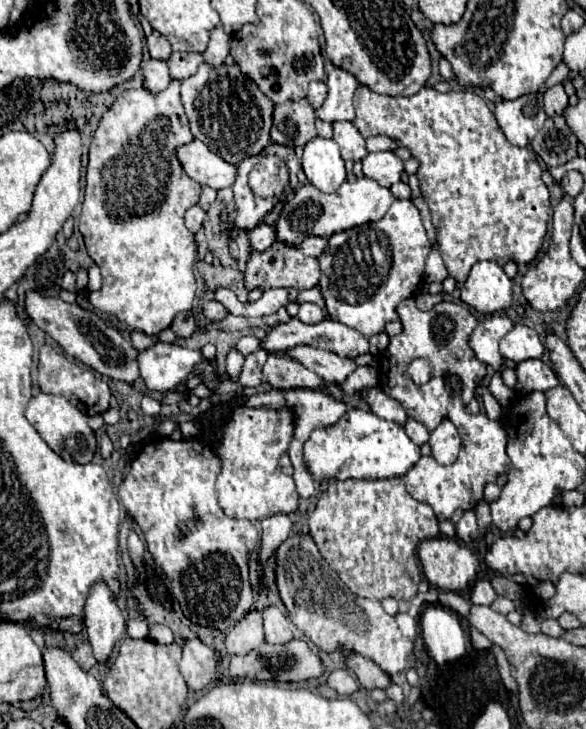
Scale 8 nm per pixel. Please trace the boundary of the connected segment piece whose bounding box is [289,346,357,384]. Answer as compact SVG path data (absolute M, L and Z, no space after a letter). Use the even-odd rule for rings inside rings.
M295 346L289 350L289 354L291 358L299 360L305 368L333 384L343 384L343 380L357 368L351 358L341 358L333 352L313 346Z

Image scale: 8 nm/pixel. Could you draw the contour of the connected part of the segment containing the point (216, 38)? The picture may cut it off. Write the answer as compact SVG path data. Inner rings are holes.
M215 28L211 32L211 40L207 50L203 52L203 58L211 66L221 66L227 56L229 56L229 36L223 32L223 28Z

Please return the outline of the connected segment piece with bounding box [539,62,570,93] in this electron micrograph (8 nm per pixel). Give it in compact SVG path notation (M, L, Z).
M560 62L555 70L553 70L551 76L545 81L545 83L540 87L539 91L544 93L548 88L554 86L555 84L563 83L569 76L570 70L564 62Z

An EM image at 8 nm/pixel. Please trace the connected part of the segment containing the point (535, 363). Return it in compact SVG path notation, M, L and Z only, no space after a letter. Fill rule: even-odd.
M525 360L517 364L517 386L515 386L517 392L533 392L533 390L547 392L559 384L561 382L557 374L543 360Z

